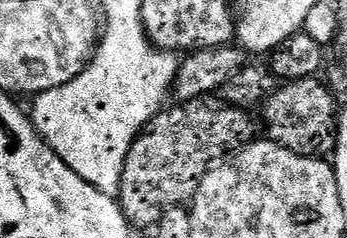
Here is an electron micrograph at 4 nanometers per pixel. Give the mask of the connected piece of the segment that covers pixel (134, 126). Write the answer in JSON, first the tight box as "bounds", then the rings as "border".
{"bounds":[31,35,178,198],"border":[[[139,35],[127,41],[118,37],[101,38],[97,44],[96,53],[89,61],[89,65],[86,66],[78,77],[71,79],[70,82],[63,83],[59,87],[48,89],[46,93],[38,93],[32,98],[33,117],[31,113],[31,124],[33,126],[33,132],[45,142],[49,152],[54,153],[67,168],[79,177],[79,179],[85,181],[86,184],[91,187],[95,187],[100,193],[106,193],[109,197],[116,198],[121,191],[121,172],[123,171],[123,163],[127,159],[127,151],[131,147],[133,140],[136,139],[137,134],[145,128],[146,123],[148,123],[151,118],[157,116],[166,104],[165,95],[167,97],[172,88],[173,76],[177,73],[178,64],[178,54],[166,53],[153,48],[153,46],[145,40],[144,36]]]}

